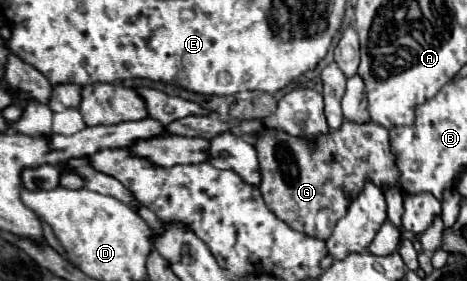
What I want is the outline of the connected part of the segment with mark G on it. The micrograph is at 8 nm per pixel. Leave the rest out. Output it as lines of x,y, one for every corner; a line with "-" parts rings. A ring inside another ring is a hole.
345,122
339,130
331,130
327,136
321,136
315,150
311,150
305,140
293,138
281,130
263,130
257,136
255,148
259,156
259,166
261,166
259,190
269,210
293,230
305,236
313,236
317,240
329,238
337,220
345,216
345,210
349,208
351,198
355,198
363,190
365,178
371,178
379,188
385,188
389,184
397,184
397,176
399,176
391,154
391,146
389,146
389,132
375,122
369,122
369,124

